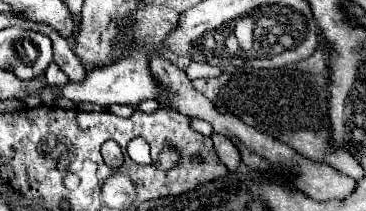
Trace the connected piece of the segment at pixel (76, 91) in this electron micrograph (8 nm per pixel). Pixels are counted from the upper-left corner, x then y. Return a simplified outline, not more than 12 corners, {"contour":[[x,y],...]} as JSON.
{"contour":[[145,50],[87,72],[61,88],[45,84],[41,102],[139,104],[161,94]]}

